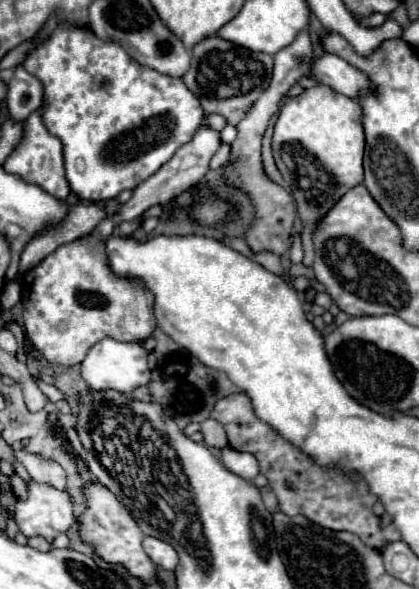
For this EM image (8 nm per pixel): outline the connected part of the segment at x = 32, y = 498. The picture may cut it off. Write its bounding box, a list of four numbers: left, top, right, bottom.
[16,482,74,542]

